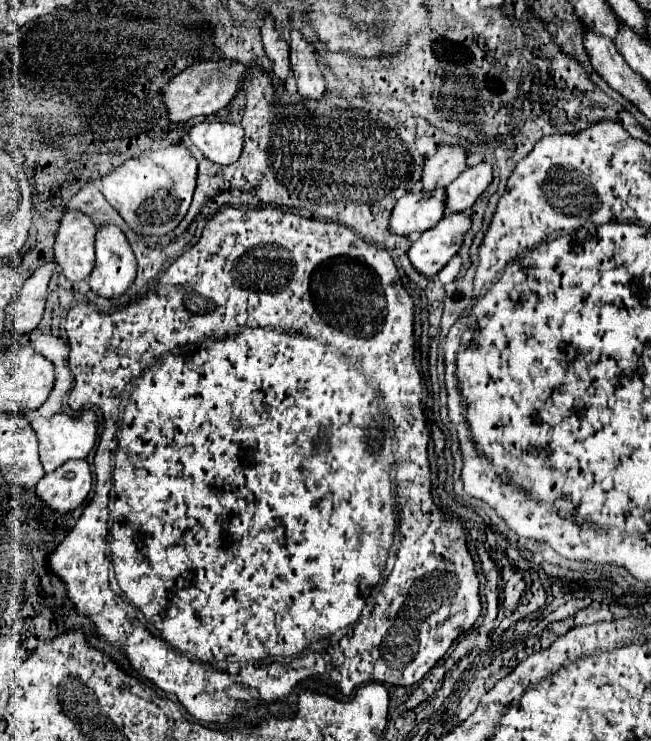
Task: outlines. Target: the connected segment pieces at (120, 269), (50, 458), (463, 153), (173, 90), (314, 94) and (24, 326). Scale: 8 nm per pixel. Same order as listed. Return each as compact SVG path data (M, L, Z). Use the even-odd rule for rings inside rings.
M117 224L99 226L95 234L95 268L89 274L89 286L103 298L121 296L135 280L135 254Z
M83 412L81 418L71 418L67 414L55 414L49 420L47 418L35 418L31 422L33 430L37 432L37 440L39 440L39 458L41 464L45 468L45 472L53 472L57 470L61 464L65 464L67 460L77 460L77 458L87 458L87 454L91 452L95 438L97 438L97 422L95 422L95 414L93 412Z
M439 146L435 156L425 160L423 168L423 188L449 186L467 168L467 148L465 146Z
M237 60L191 64L181 74L177 74L163 92L163 102L169 110L171 122L187 122L191 118L205 118L209 114L215 114L237 96L245 80L247 80L247 66Z
M291 32L291 70L297 80L297 92L309 100L319 102L325 92L325 80L319 70L319 56L307 40L303 40L301 32Z
M55 262L41 264L33 272L33 276L27 278L27 282L23 284L17 300L19 304L13 304L13 314L11 314L11 326L15 334L19 336L29 334L41 322L45 298L47 298L47 284L53 274L53 268L55 268Z

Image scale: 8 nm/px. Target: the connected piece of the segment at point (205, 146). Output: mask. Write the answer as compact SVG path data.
M199 122L191 130L193 144L215 164L233 164L241 156L243 126L227 122Z

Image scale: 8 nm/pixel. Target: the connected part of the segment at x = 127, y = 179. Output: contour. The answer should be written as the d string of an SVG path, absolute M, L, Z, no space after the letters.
M177 144L129 158L101 178L101 194L113 208L117 208L133 230L141 234L165 234L171 232L187 214L195 190L195 178L197 160L183 144Z

